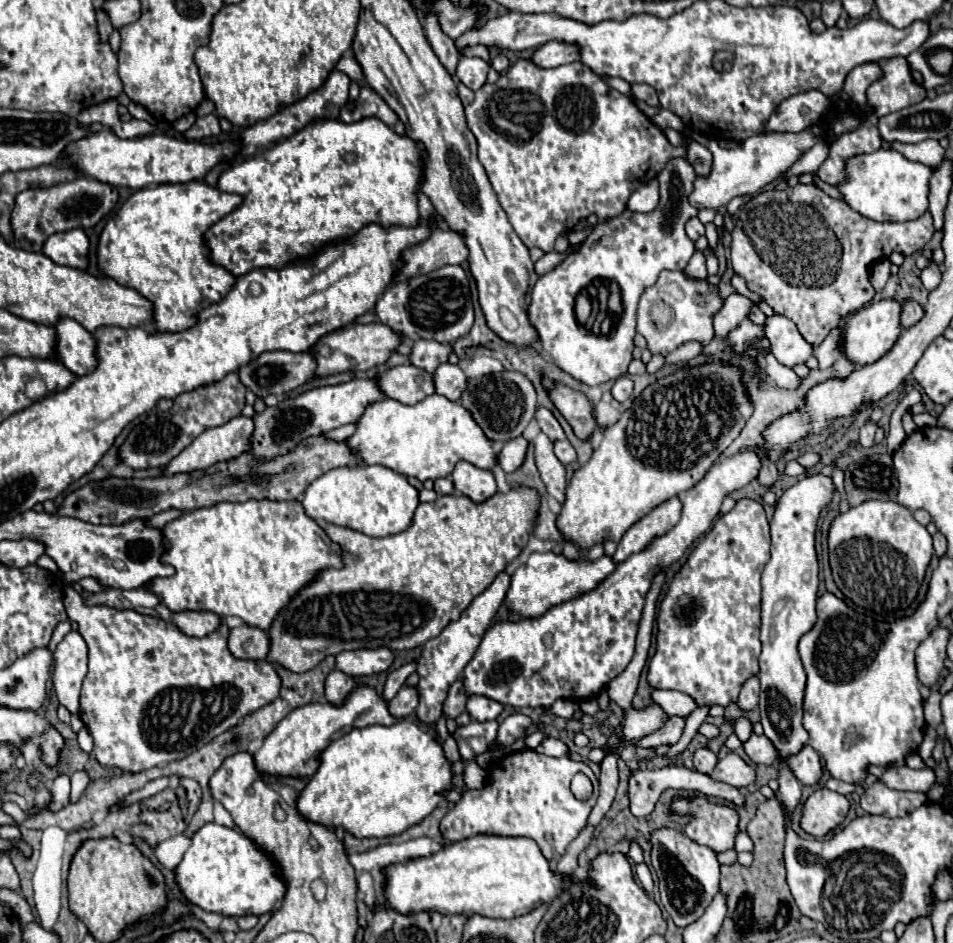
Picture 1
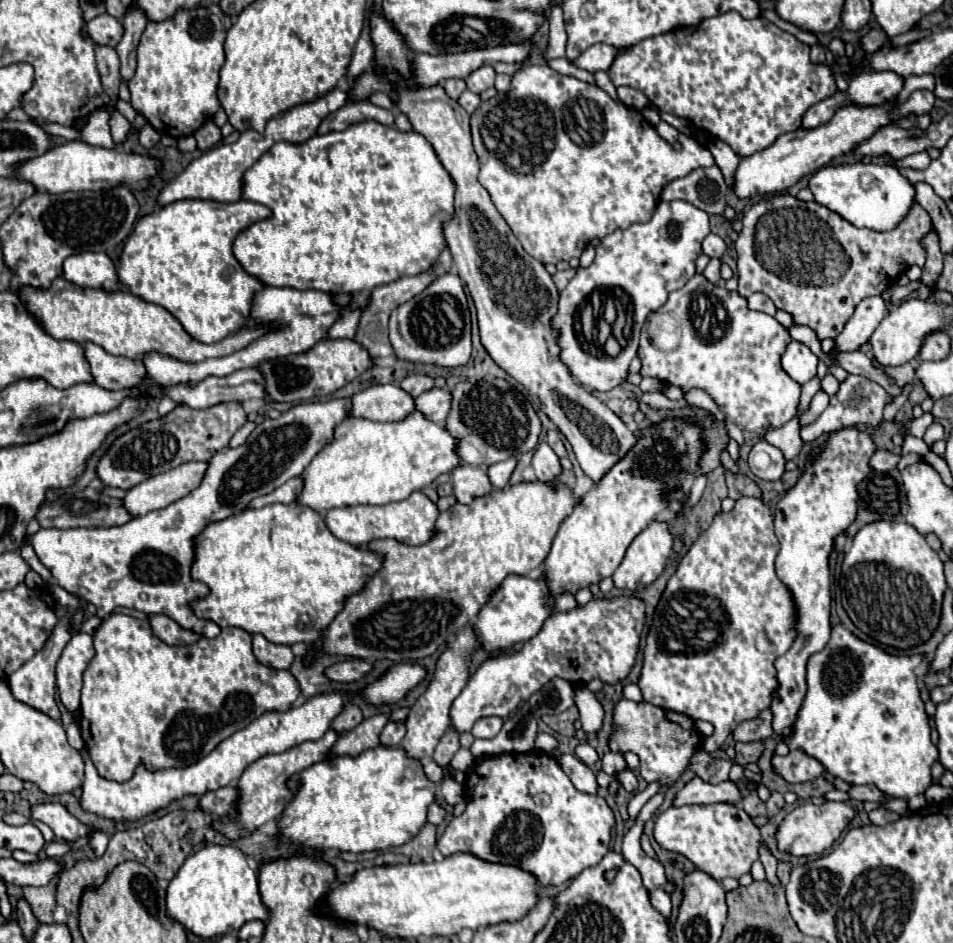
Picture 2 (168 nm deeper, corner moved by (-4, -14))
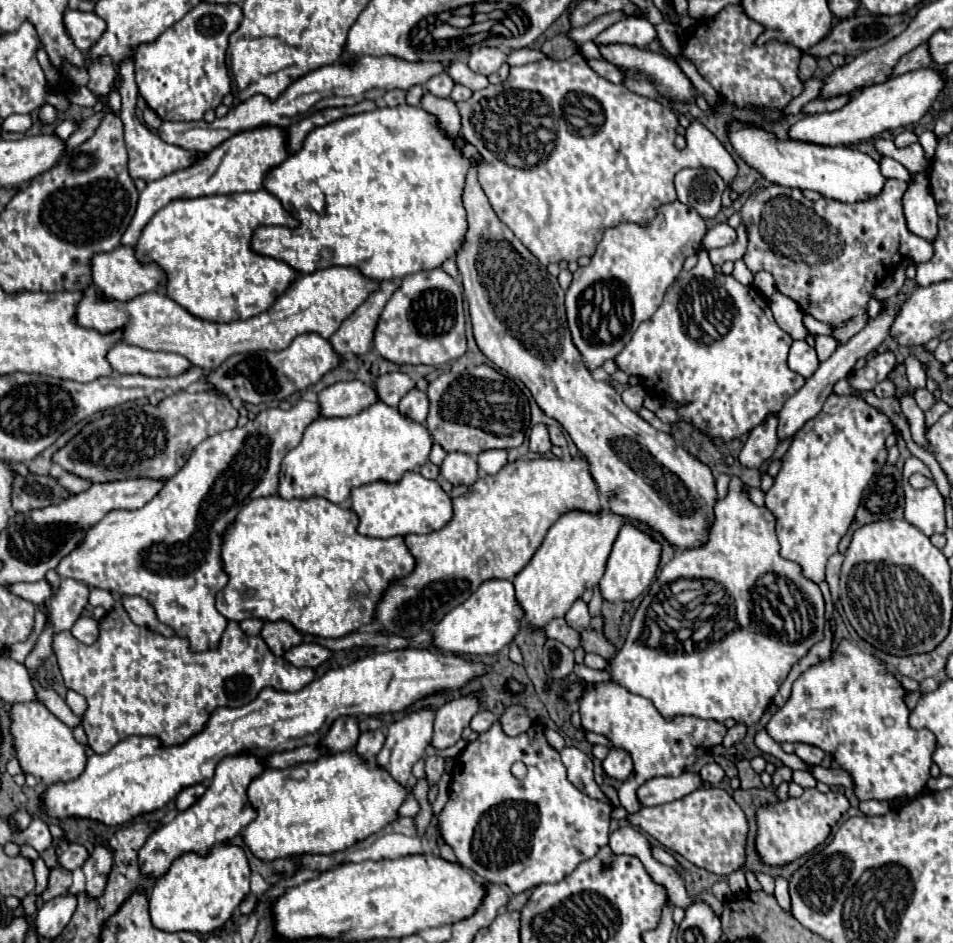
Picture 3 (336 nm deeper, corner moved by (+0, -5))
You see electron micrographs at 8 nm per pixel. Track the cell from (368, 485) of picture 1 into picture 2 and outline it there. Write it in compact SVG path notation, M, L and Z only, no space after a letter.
M415 491L407 499L397 501L397 503L355 505L355 507L331 509L325 515L325 521L335 537L339 537L355 547L367 545L369 541L375 541L375 539L387 539L387 537L397 539L405 545L423 545L435 535L437 517L439 517L437 505L423 491Z

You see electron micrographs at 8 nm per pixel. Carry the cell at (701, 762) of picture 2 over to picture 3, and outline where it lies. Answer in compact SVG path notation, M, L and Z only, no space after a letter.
M705 764L699 774L701 774L701 778L703 778L705 782L709 782L709 784L717 784L717 782L721 782L723 776L725 776L725 772L723 772L723 768L721 768L719 764Z

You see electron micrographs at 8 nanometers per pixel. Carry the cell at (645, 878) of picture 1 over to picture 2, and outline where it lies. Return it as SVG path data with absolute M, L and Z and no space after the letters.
M659 889L651 891L651 903L663 917L671 915L671 897L665 891L659 891Z

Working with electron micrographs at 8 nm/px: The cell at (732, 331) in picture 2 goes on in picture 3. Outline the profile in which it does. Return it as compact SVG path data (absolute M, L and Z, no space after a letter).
M699 250L699 262L691 270L683 270L669 286L663 304L645 320L631 342L615 358L619 370L643 378L643 388L649 394L669 394L675 402L689 400L689 406L679 408L683 422L693 422L695 428L711 434L717 442L729 442L765 422L771 414L779 414L789 396L793 396L805 378L791 372L787 352L793 338L779 328L769 304L749 286L739 284L733 276L717 274L707 258L707 250Z

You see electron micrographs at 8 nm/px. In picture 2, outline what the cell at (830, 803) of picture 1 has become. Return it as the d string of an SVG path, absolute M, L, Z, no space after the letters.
M803 803L799 807L795 807L777 827L777 849L781 853L791 853L797 857L807 857L807 855L819 855L825 849L829 849L837 837L845 831L845 827L849 825L849 821L853 819L855 811L847 805L847 803Z

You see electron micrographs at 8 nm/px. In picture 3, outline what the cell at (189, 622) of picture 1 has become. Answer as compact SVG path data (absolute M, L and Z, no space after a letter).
M125 596L123 606L137 626L147 626L147 628L151 628L151 630L155 630L163 636L173 636L175 634L175 630L171 630L169 626L163 626L155 618L155 610L151 610L151 604L147 600L143 600L139 596Z

